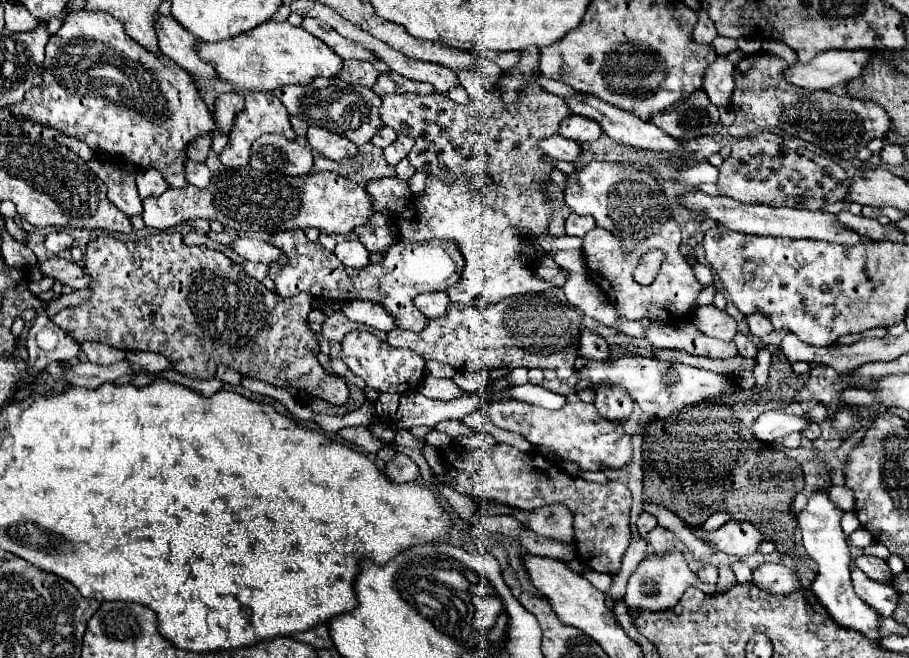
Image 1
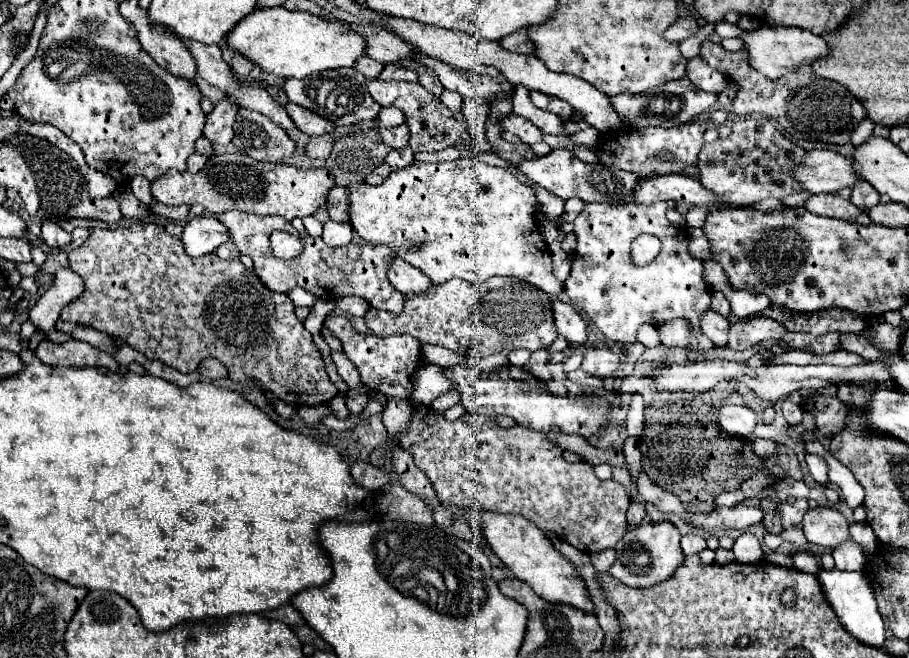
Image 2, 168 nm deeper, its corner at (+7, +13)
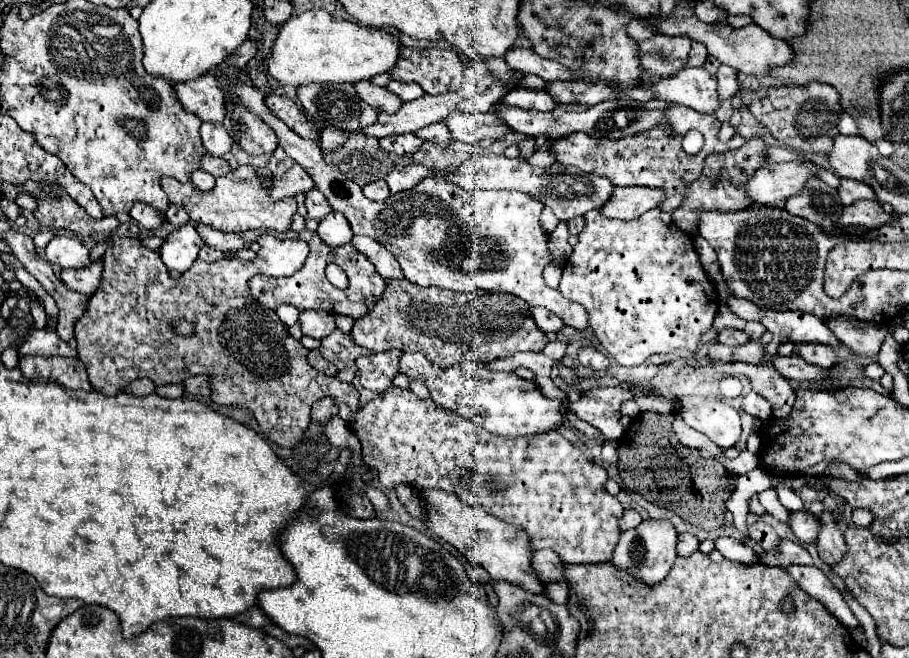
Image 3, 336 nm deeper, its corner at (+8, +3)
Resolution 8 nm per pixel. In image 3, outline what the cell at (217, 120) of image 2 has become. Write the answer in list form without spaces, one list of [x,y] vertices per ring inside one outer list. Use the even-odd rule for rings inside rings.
[[[204,122],[202,128],[200,128],[200,134],[202,134],[202,142],[204,142],[204,148],[208,150],[208,154],[212,156],[224,156],[226,152],[230,152],[232,148],[232,138],[230,134],[226,132],[224,124],[212,124],[212,122]]]

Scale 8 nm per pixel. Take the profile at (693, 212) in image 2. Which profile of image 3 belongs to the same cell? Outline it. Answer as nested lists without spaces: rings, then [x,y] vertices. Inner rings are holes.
[[[752,138],[746,140],[746,146],[732,150],[732,152],[724,152],[724,154],[710,154],[704,160],[704,170],[700,174],[698,180],[694,180],[688,188],[686,194],[682,198],[682,204],[678,206],[678,210],[672,212],[672,222],[688,234],[696,234],[698,232],[698,220],[702,212],[710,212],[710,210],[718,210],[718,212],[738,212],[738,210],[746,210],[750,208],[750,198],[746,198],[746,180],[750,178],[750,174],[754,174],[754,170],[758,170],[758,166],[766,164],[766,160],[762,158],[766,150],[764,140],[760,138]]]

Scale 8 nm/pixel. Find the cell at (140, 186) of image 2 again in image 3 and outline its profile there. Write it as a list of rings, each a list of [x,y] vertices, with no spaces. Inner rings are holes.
[[[136,202],[136,204],[130,208],[130,216],[132,216],[132,220],[136,220],[142,228],[148,228],[148,230],[156,230],[156,228],[160,228],[160,226],[166,222],[164,212],[158,212],[154,206],[150,206],[150,204],[146,204],[146,202]]]

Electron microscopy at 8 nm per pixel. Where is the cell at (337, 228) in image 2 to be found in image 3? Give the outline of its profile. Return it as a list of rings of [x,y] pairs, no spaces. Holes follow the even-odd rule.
[[[334,210],[330,214],[326,214],[326,218],[322,218],[322,222],[318,222],[316,232],[328,246],[348,244],[354,236],[354,232],[350,230],[350,224],[346,222],[346,216],[338,214]]]

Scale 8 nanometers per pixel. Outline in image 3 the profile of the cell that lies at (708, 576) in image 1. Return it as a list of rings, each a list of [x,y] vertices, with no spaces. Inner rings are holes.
[[[690,532],[678,534],[678,556],[690,556],[698,550],[698,538]]]

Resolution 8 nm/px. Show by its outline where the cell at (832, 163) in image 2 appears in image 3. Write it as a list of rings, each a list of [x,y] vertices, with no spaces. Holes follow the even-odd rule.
[[[766,162],[748,178],[746,196],[760,206],[780,206],[788,196],[802,192],[810,176],[814,176],[810,164]]]

